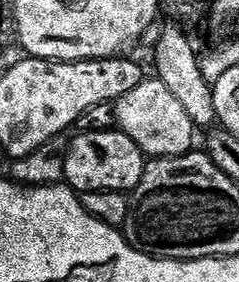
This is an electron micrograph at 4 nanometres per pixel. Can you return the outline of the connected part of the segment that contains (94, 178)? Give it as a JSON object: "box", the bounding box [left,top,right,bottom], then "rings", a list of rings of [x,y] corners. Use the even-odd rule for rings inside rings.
{"box":[64,132,146,194],"rings":[[[81,132],[64,156],[64,180],[78,194],[86,192],[131,193],[140,185],[146,157],[125,132]]]}

